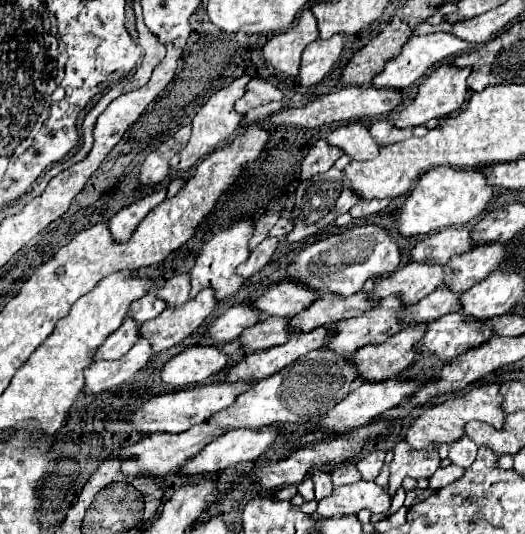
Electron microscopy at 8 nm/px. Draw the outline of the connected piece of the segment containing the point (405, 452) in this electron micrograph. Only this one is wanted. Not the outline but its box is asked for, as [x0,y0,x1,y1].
[389,440,439,496]

